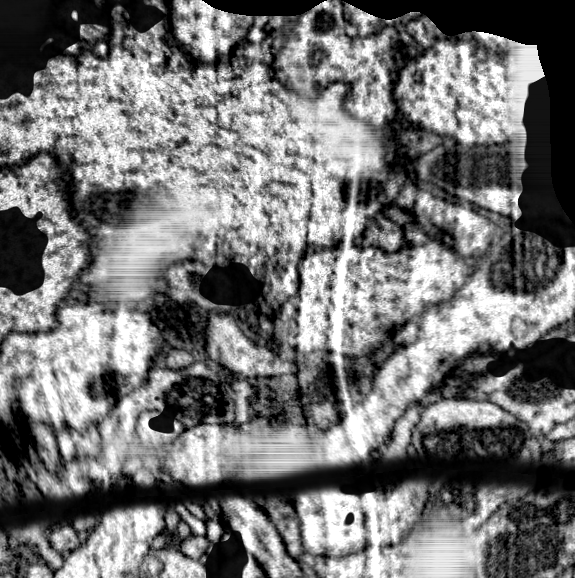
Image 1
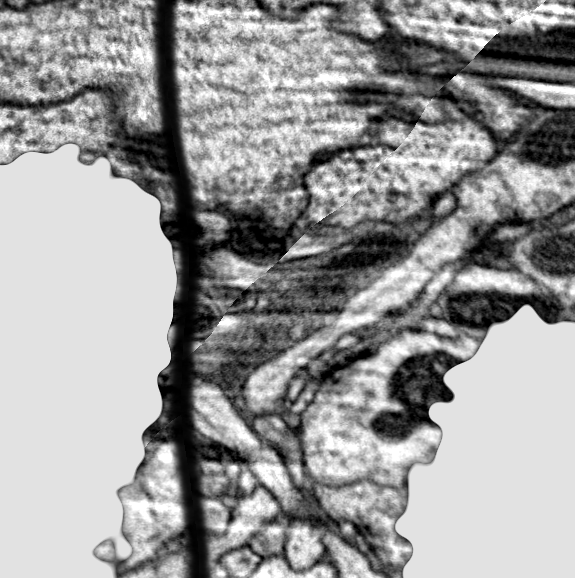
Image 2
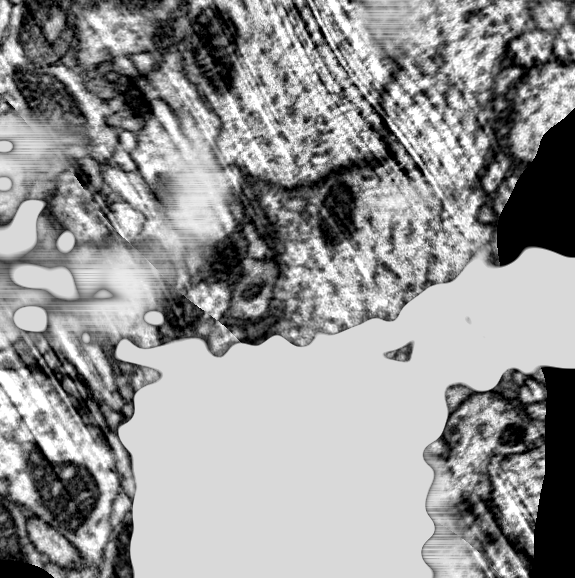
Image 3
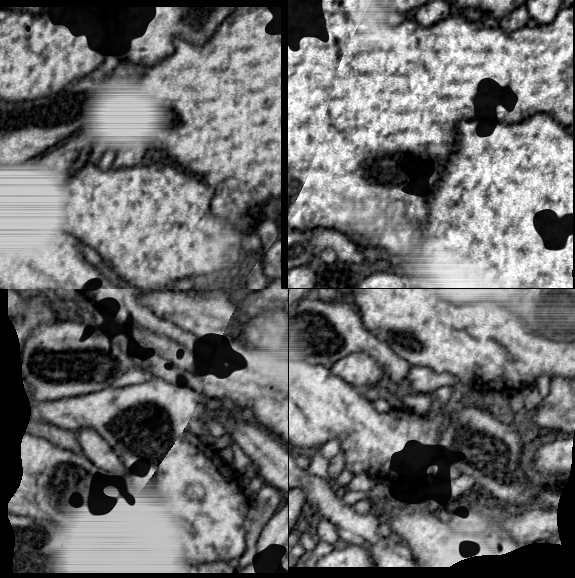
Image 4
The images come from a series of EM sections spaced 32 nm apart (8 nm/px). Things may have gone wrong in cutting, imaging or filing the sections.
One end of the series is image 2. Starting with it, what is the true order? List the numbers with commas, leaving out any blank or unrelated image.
2, 1, 3, 4

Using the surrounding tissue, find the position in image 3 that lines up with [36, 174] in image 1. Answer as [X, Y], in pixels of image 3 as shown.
[370, 147]

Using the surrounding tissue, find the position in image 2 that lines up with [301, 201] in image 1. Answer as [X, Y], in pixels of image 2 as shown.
[295, 119]

